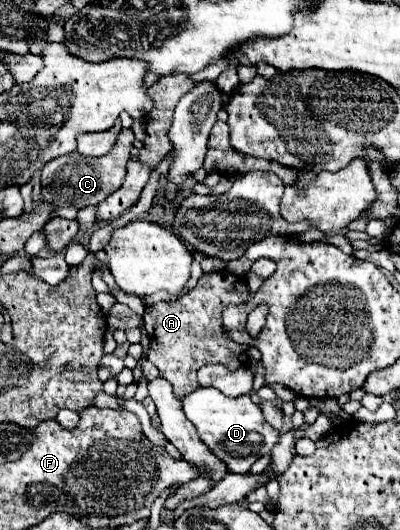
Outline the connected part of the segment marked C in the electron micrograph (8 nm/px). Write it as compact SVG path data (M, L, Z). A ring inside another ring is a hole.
M121 129L113 149L103 157L87 159L79 153L69 153L69 155L49 161L41 169L41 197L43 197L43 201L51 201L57 207L71 205L77 209L83 209L89 205L99 205L109 193L119 189L119 185L123 183L125 165L131 159L131 151L133 151L133 139L135 139L135 135L131 129Z

